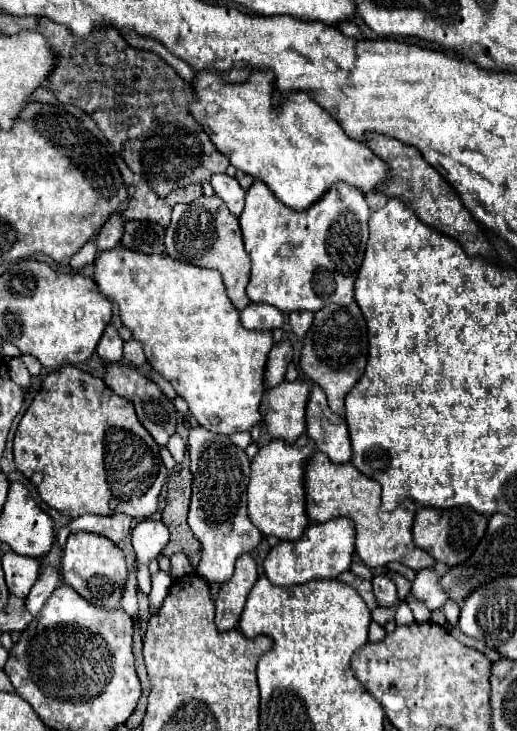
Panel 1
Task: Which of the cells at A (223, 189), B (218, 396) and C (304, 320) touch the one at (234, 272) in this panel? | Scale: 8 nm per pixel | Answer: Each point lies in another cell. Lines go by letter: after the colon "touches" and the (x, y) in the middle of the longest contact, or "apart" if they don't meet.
A: touches (226, 206)
B: touches (208, 268)
C: apart

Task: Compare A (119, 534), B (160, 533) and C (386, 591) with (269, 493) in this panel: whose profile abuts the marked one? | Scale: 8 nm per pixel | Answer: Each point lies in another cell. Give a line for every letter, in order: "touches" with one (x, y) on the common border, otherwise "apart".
A: apart
B: apart
C: apart

